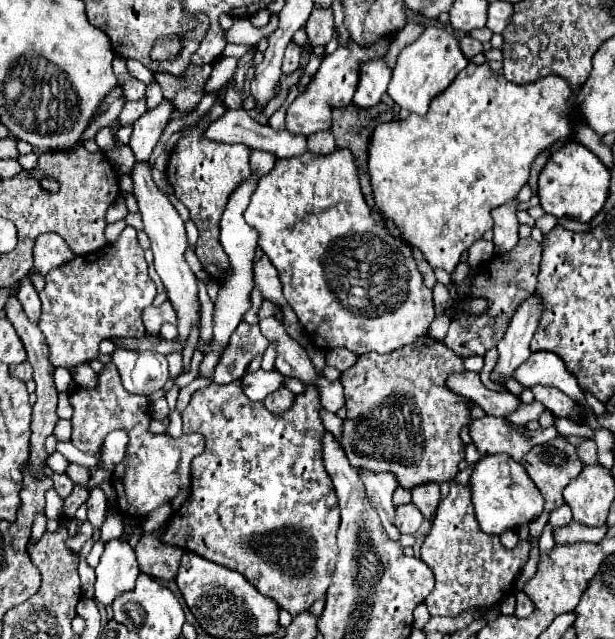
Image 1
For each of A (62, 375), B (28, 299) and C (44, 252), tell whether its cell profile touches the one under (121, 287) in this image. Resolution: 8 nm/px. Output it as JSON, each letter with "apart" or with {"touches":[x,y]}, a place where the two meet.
{"A":{"touches":[64,366]},"B":{"touches":[41,307]},"C":{"touches":[59,266]}}

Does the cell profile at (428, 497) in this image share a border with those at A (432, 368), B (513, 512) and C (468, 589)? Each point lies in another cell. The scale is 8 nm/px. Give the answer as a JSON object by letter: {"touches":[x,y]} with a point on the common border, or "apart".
{"A":{"touches":[424,483]},"B":"apart","C":{"touches":[436,510]}}

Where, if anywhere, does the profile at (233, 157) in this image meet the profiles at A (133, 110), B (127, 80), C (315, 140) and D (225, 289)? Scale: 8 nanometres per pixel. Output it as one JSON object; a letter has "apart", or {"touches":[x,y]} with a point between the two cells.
{"A":"apart","B":"apart","C":"apart","D":{"touches":[219,227]}}

